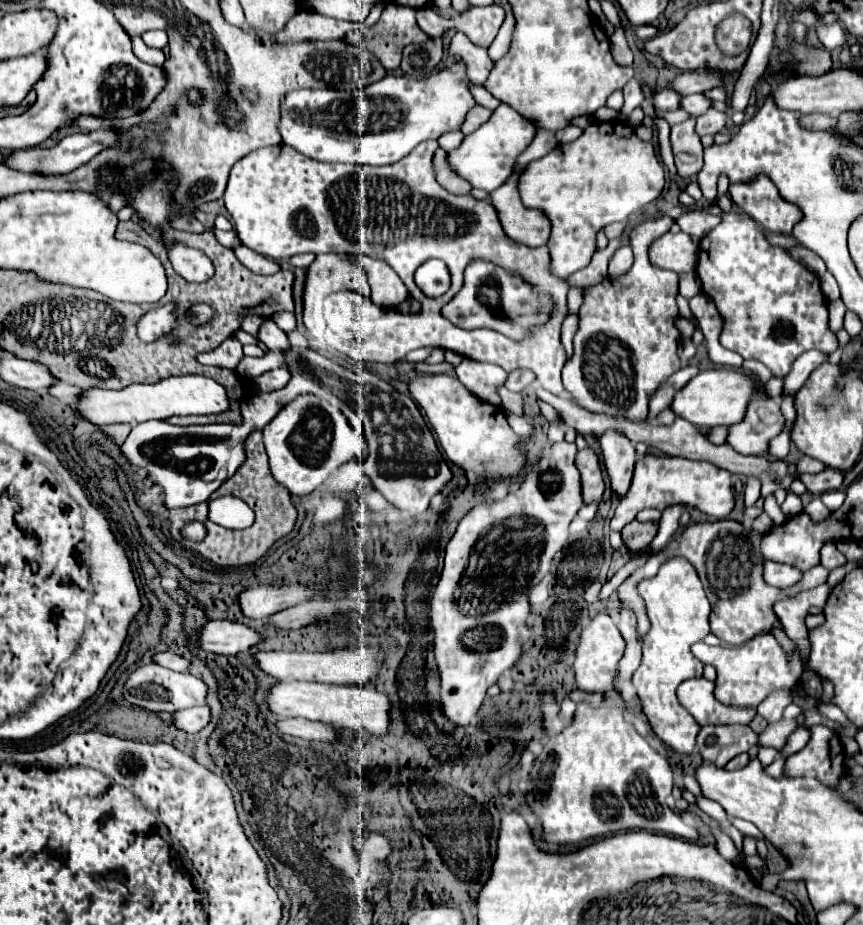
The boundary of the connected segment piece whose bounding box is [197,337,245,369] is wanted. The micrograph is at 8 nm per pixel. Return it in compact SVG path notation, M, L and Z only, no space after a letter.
M229 337L225 339L217 349L209 351L209 353L201 353L197 359L203 365L215 365L215 367L229 367L235 369L243 357L243 345L237 337Z

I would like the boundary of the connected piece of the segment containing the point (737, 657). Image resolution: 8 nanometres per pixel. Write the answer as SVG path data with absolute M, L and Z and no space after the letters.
M761 633L741 647L709 647L703 641L691 647L693 655L717 671L715 697L725 705L757 707L773 689L791 689L803 669L799 655L787 657L773 633Z

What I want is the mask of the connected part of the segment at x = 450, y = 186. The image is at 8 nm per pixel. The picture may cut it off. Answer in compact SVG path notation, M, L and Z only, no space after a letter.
M438 148L433 157L433 168L438 183L447 191L455 195L467 195L470 193L472 186L451 171L447 163L447 151Z

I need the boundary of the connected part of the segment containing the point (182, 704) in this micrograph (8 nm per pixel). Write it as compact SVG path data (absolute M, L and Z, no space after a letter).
M155 663L135 669L123 685L123 699L127 703L153 713L163 713L163 711L175 713L193 705L205 705L205 695L207 695L207 685L199 677L193 677L191 673L177 673L177 671L159 667Z

